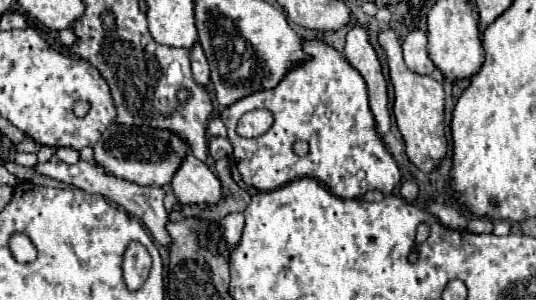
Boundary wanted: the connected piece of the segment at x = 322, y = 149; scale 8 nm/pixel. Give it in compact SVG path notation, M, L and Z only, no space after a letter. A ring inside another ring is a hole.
M305 39L303 51L309 59L295 65L275 89L251 93L221 113L243 181L257 191L273 191L295 179L311 177L343 199L361 199L371 189L389 195L401 183L401 171L375 129L365 79L349 65L343 53L323 39ZM253 109L271 111L273 125L255 139L243 139L235 133L235 127L239 117ZM295 141L309 143L305 157L293 151Z

